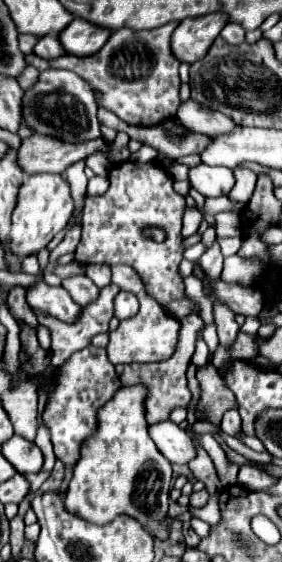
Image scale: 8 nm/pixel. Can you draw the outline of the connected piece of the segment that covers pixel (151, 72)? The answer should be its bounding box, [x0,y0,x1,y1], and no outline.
[51,22,181,126]

